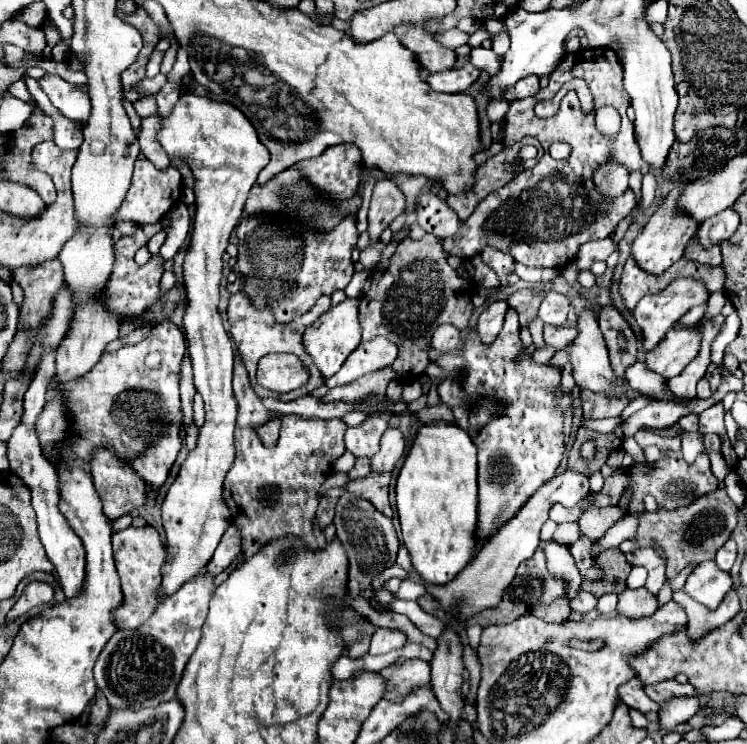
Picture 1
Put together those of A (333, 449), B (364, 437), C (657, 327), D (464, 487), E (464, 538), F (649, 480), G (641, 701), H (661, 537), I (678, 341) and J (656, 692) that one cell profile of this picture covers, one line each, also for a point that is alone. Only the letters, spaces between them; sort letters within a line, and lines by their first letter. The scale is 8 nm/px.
A
B
C
D E
F
G
H
I
J

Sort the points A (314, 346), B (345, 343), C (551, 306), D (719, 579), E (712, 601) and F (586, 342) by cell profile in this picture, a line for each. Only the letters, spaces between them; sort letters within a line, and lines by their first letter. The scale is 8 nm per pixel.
A B
C
D E
F

